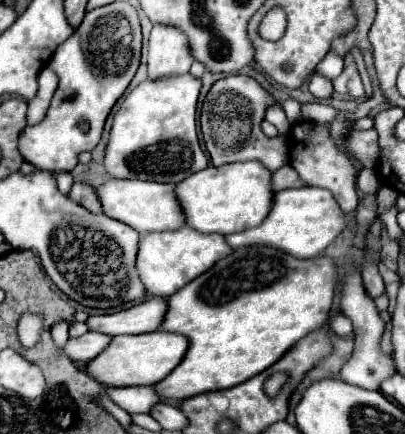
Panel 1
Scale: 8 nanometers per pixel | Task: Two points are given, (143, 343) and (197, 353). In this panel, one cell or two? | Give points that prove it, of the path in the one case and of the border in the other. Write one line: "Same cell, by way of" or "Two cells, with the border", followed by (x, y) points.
Two cells, with the border (154, 387), (154, 384), (161, 382), (168, 374), (172, 373), (172, 370), (182, 361), (188, 349), (188, 339), (185, 336), (159, 329)

